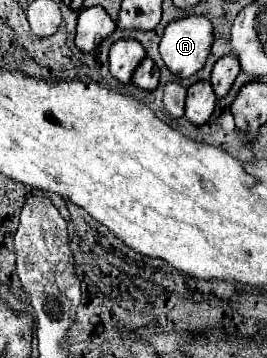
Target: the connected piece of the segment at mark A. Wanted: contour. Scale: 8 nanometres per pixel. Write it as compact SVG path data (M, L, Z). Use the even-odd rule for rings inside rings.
M185 17L165 27L159 53L167 69L183 79L203 69L211 43L213 27L207 17Z

